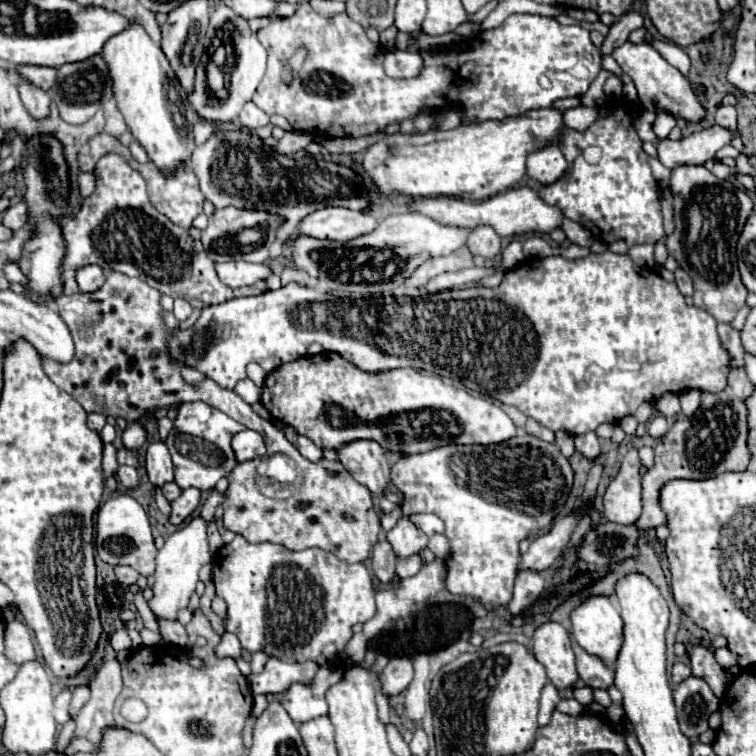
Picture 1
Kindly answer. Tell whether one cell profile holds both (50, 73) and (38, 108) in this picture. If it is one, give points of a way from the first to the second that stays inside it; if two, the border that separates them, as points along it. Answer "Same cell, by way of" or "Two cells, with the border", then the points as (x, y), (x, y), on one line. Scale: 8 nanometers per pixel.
Two cells, with the border (17, 78), (22, 78), (23, 80), (30, 82), (32, 85), (35, 85), (37, 88), (42, 88), (44, 91), (49, 92)

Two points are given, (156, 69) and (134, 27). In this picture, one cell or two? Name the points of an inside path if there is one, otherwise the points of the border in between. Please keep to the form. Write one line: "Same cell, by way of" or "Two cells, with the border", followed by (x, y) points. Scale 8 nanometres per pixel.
Same cell, by way of (136, 50)

